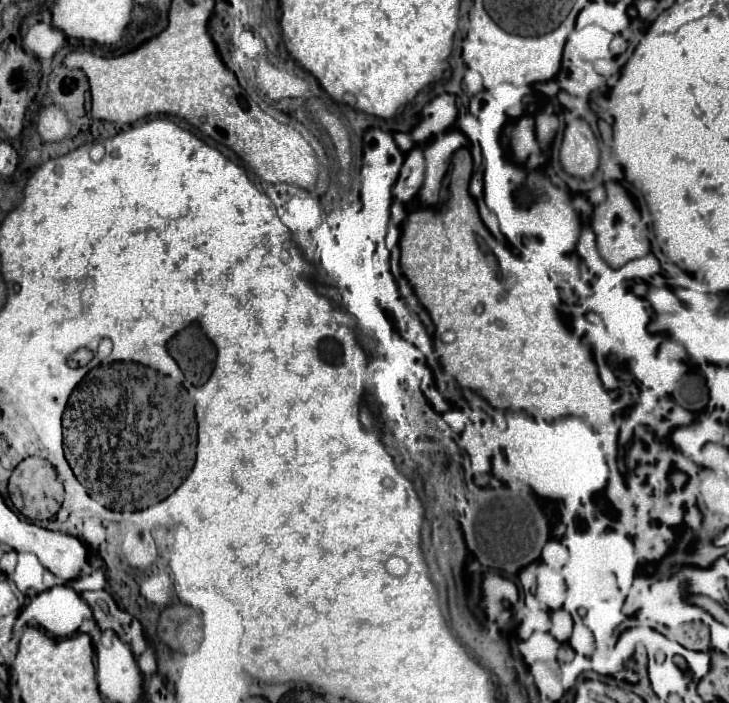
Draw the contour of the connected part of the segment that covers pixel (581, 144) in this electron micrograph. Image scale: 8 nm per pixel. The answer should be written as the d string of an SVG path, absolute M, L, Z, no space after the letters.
M577 119L565 127L559 161L573 177L591 177L599 167L597 139L585 119Z

